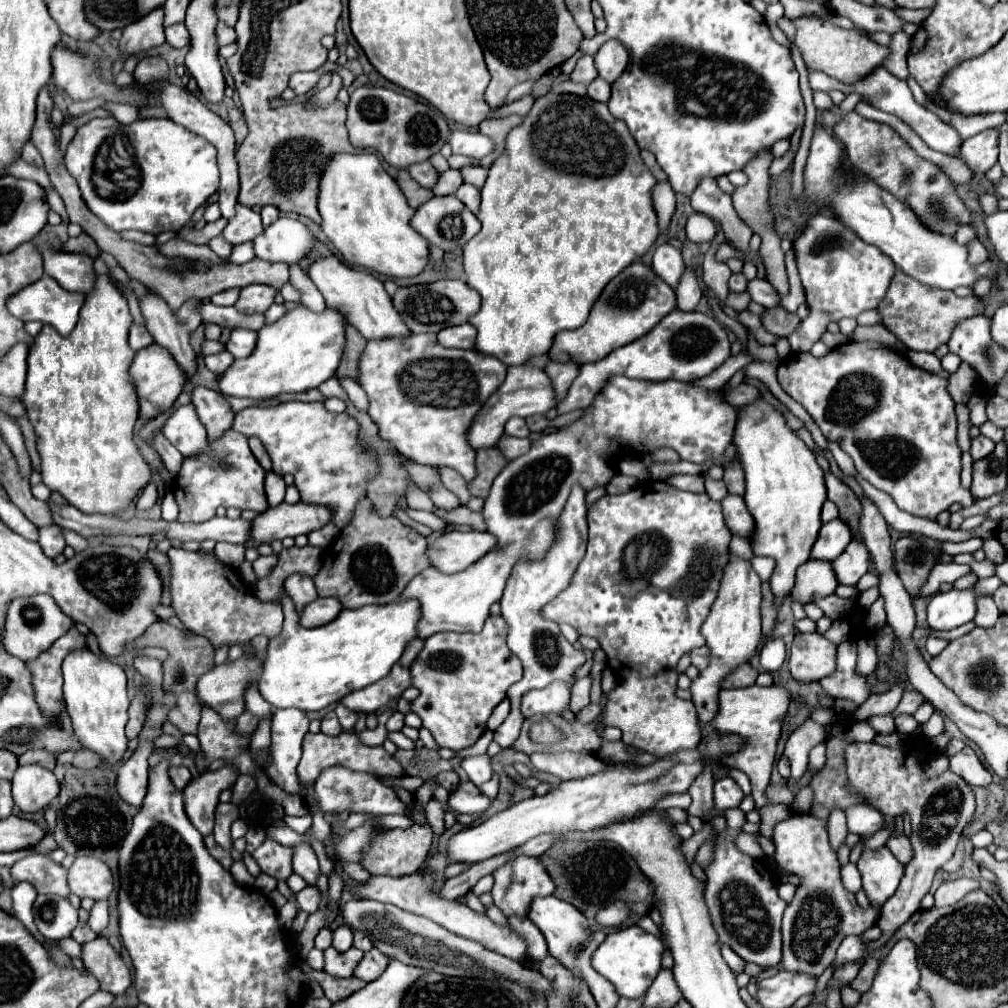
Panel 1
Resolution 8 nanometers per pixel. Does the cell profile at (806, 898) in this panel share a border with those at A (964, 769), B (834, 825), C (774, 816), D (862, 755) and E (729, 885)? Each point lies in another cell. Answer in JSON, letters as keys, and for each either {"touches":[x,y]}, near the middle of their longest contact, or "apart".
{"A":"apart","B":{"touches":[828,838]},"C":{"touches":[780,822]},"D":{"touches":[880,915]},"E":{"touches":[781,934]}}

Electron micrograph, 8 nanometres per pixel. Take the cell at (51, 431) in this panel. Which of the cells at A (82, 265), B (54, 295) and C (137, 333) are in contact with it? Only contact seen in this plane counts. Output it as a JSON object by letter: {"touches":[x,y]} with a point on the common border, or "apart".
{"A":{"touches":[94,286]},"B":{"touches":[74,326]},"C":{"touches":[127,339]}}

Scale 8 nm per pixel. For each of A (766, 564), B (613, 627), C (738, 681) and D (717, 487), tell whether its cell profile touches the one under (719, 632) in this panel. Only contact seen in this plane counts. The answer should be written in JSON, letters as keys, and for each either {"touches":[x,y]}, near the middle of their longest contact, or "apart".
{"A":{"touches":[755,571]},"B":{"touches":[713,601]},"C":{"touches":[732,672]},"D":"apart"}

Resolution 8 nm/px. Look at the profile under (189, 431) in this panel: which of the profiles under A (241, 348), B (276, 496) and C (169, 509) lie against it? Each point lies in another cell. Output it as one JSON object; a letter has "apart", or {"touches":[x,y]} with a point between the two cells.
{"A":"apart","B":"apart","C":"apart"}

